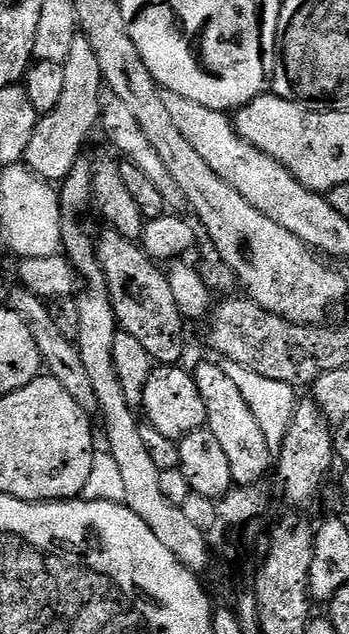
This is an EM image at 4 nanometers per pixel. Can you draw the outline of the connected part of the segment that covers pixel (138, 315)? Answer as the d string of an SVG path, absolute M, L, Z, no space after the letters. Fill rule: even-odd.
M106 228L96 238L98 259L106 274L106 290L114 304L121 329L140 340L148 356L163 366L177 366L186 350L187 319L172 296L172 284L167 271L146 255L138 242L129 242L120 232Z

